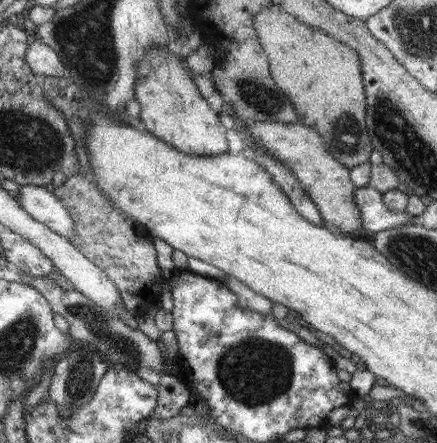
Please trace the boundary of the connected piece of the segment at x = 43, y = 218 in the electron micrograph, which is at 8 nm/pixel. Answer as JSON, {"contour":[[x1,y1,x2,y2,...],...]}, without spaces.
{"contour":[[23,184,19,189,19,206,37,222,68,240,75,235,75,224,69,210,46,187]]}

